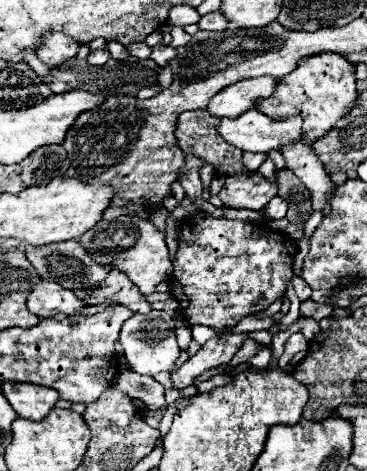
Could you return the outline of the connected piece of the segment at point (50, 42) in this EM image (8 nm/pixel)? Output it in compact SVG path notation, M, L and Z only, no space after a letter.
M46 35L44 43L36 49L36 55L48 65L48 67L60 67L68 59L76 57L80 49L80 43L76 43L68 35Z

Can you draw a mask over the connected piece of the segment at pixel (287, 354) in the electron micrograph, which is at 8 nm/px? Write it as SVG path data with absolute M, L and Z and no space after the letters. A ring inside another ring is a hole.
M294 333L294 335L290 335L290 339L288 339L286 345L284 345L284 353L282 353L282 357L278 359L278 367L284 369L284 367L292 361L292 357L294 357L298 351L307 352L308 349L309 340L307 340L302 333Z

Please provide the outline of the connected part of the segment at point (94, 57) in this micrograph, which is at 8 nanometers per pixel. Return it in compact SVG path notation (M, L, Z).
M108 49L90 51L90 55L88 55L88 63L90 63L90 65L96 65L96 67L102 67L102 65L104 65L108 59L110 59L110 53L108 53Z

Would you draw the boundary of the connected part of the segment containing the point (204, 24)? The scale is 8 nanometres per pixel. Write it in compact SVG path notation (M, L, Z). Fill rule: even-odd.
M220 11L216 13L208 13L198 21L198 27L204 31L222 31L228 27L228 21L224 19L224 15Z

